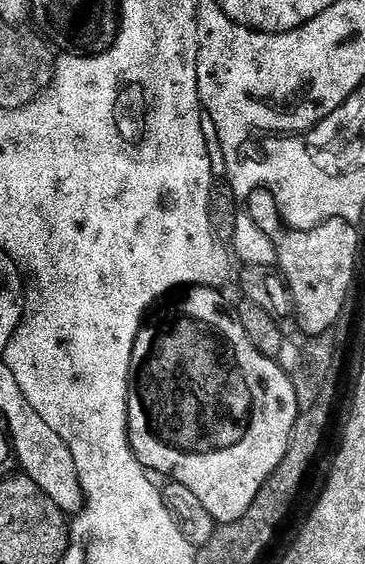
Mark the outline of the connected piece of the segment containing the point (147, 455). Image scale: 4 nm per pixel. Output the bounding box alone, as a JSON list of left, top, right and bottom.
[128,287,299,524]

